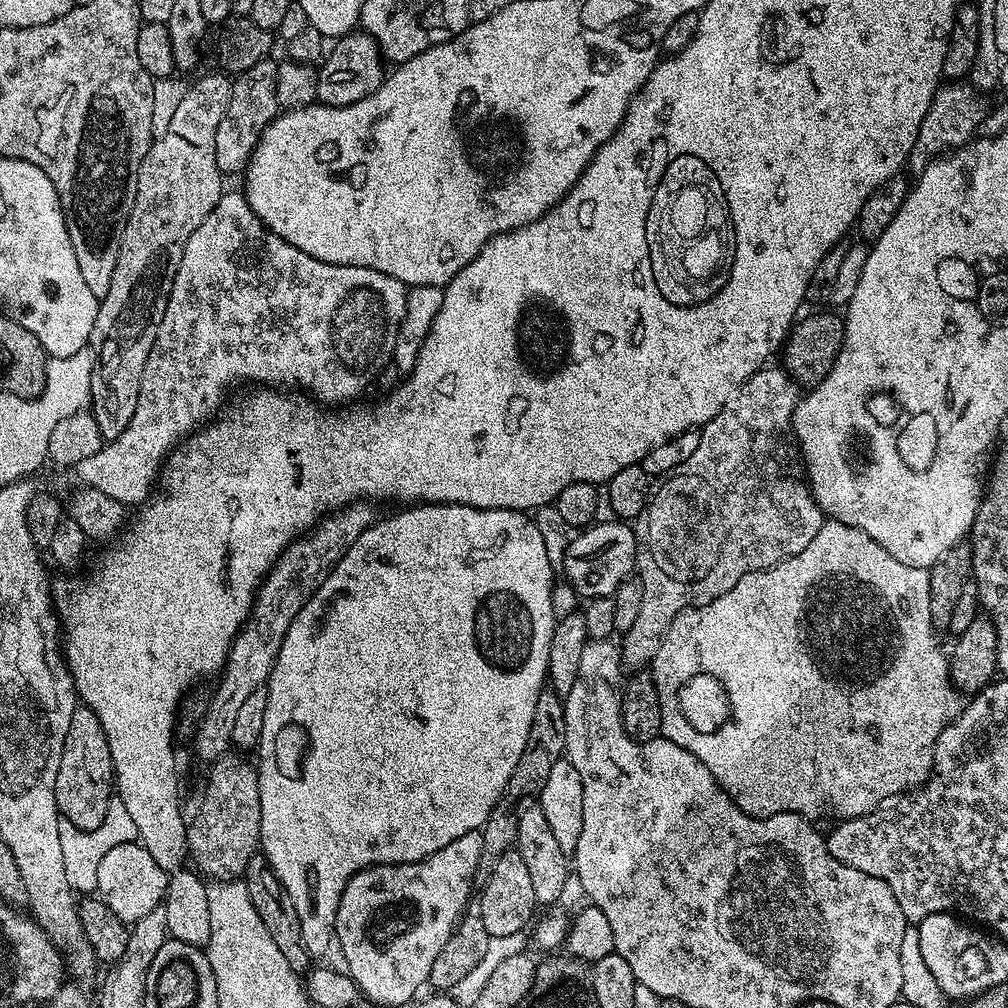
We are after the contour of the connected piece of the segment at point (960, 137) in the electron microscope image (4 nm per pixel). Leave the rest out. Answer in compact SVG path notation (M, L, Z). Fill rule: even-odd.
M968 82L941 83L930 102L930 110L926 110L926 118L922 118L922 126L918 126L918 138L908 156L907 167L919 174L931 160L969 143L988 116L990 104L984 100L987 99Z

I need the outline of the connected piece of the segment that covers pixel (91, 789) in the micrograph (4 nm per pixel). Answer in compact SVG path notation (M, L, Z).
M77 706L70 718L70 730L66 730L66 742L62 746L62 762L56 779L56 808L64 818L92 816L91 823L98 825L106 818L109 800L114 796L114 773L110 746L98 722L94 710Z

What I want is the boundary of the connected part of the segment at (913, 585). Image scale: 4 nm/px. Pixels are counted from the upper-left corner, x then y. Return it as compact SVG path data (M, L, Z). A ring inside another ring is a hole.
M825 519L822 530L818 530L817 536L812 539L806 550L794 554L790 558L786 558L782 562L778 562L772 568L763 568L757 572L746 574L742 578L738 578L738 582L730 590L726 590L726 594L719 596L714 602L703 604L700 608L687 608L682 610L682 614L678 614L672 619L672 625L666 630L666 634L662 638L662 642L658 646L658 650L654 654L650 665L652 681L656 683L658 690L658 702L662 706L662 726L660 727L660 736L669 744L677 744L683 748L689 748L698 759L705 764L710 770L710 774L714 774L714 778L720 784L720 788L731 800L741 808L747 816L773 816L774 814L782 814L783 812L796 812L800 816L806 816L809 820L819 821L819 816L833 816L833 821L839 822L849 820L855 816L865 816L867 812L872 812L886 798L896 796L900 792L906 792L910 788L915 788L927 780L928 775L932 773L932 747L936 745L938 734L942 734L942 730L947 726L948 721L953 720L957 716L962 707L961 693L957 691L952 682L950 675L950 656L947 651L940 649L940 640L936 637L938 631L937 625L934 623L934 617L930 610L930 574L927 568L919 568L918 566L906 566L906 562L898 562L898 558L894 558L894 554L890 554L886 550L882 550L882 546L878 546L878 542L874 542L874 538L870 538L870 534L862 534L862 530L858 530L854 526L846 526L837 520ZM720 680L723 695L726 697L727 711L730 713L728 723L723 724L719 732L714 731L706 725L700 725L690 714L689 710L684 706L686 694L688 690L700 681L712 682Z

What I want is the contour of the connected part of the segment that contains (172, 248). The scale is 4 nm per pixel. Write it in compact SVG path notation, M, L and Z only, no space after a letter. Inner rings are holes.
M216 72L202 77L193 88L191 86L185 91L166 134L153 139L146 158L142 158L142 166L138 166L134 206L124 224L118 250L118 266L114 266L110 290L106 290L106 294L100 297L98 318L94 318L90 341L94 358L94 371L90 382L90 411L98 422L98 430L105 441L118 438L118 434L122 434L122 430L130 426L130 418L134 418L134 410L138 406L138 390L142 386L142 370L146 370L146 358L150 358L162 314L166 314L174 274L178 274L178 262L182 262L182 250L186 250L190 234L194 234L194 230L198 230L198 226L206 222L210 210L214 210L222 195L222 173L214 158L214 134L218 134L218 122L222 122L230 106L232 80L227 75Z

